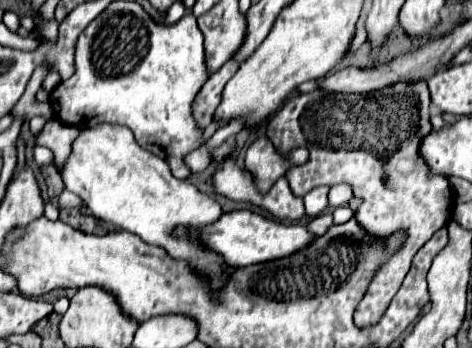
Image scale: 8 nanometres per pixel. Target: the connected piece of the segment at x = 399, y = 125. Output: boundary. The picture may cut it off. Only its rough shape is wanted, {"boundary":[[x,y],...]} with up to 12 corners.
{"boundary":[[424,80],[314,90],[268,122],[296,196],[346,182],[376,240],[404,232],[354,312],[376,324],[450,220]]}

